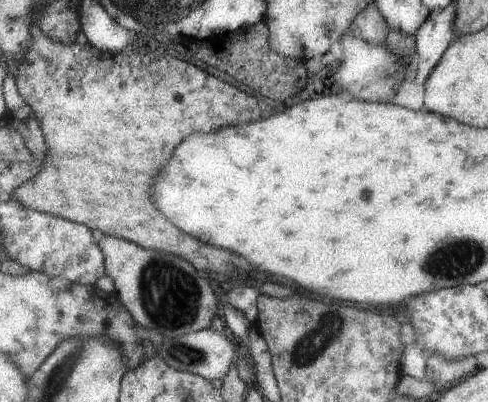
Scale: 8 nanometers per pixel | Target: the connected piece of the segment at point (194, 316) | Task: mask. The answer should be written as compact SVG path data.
M102 234L100 246L106 253L108 275L115 281L115 291L137 325L155 329L164 338L209 329L217 313L217 297L211 285L197 275L198 269L192 263L181 256L150 250L119 236Z

